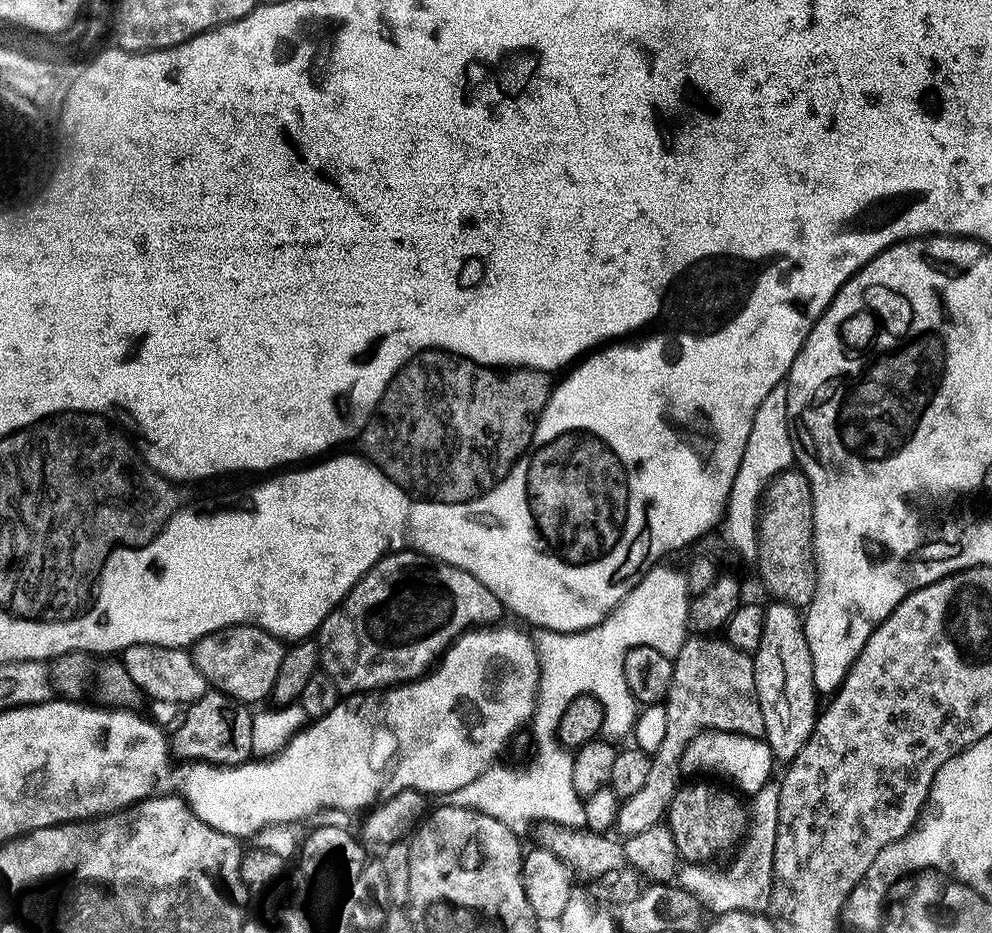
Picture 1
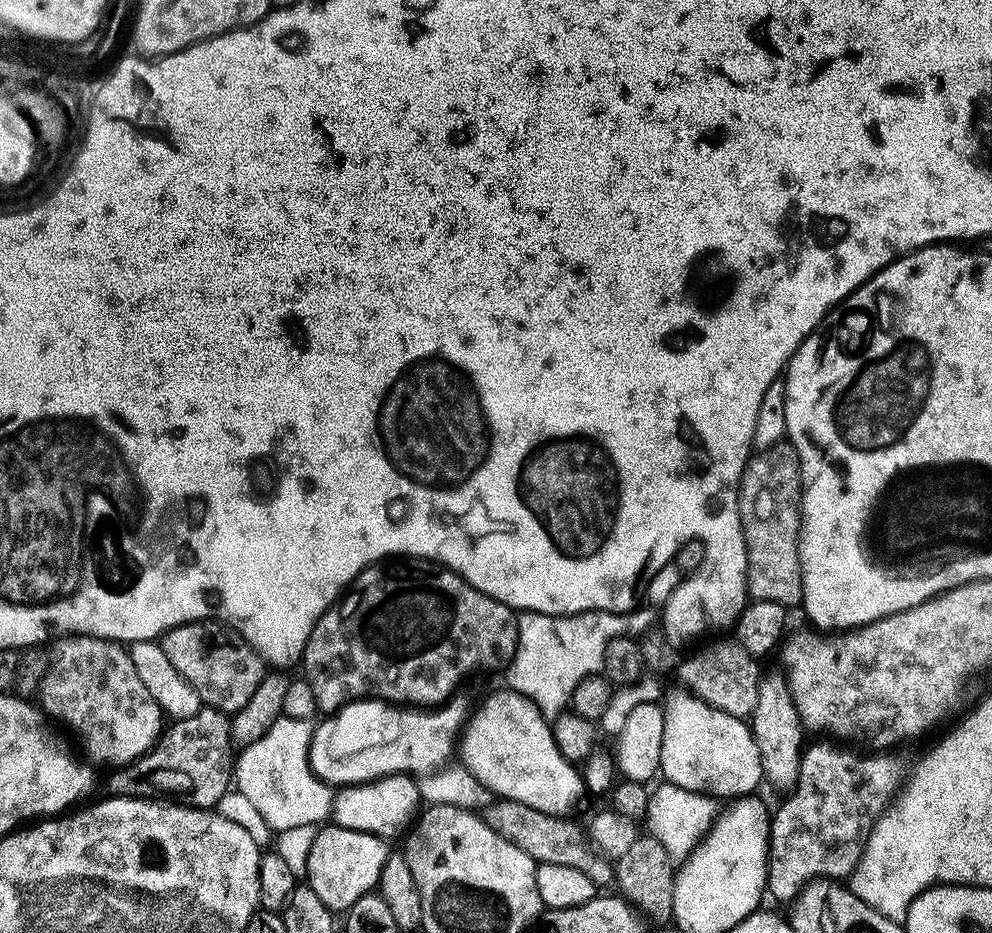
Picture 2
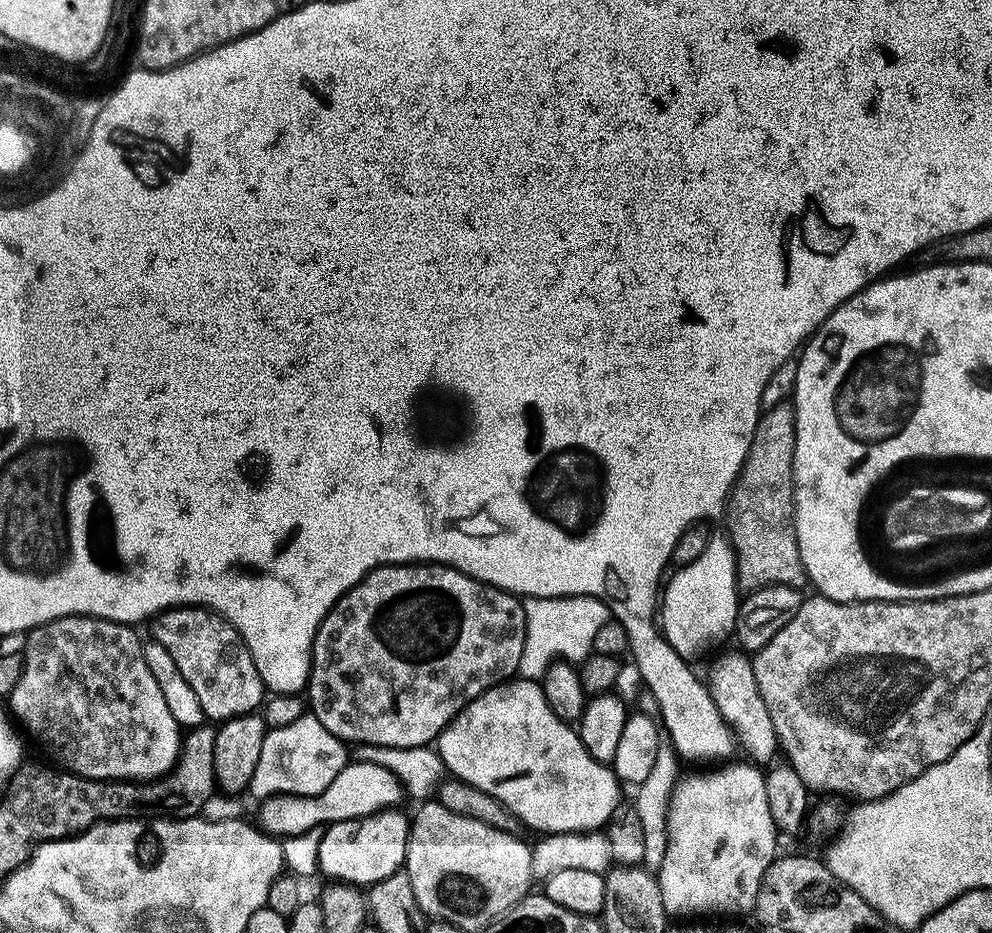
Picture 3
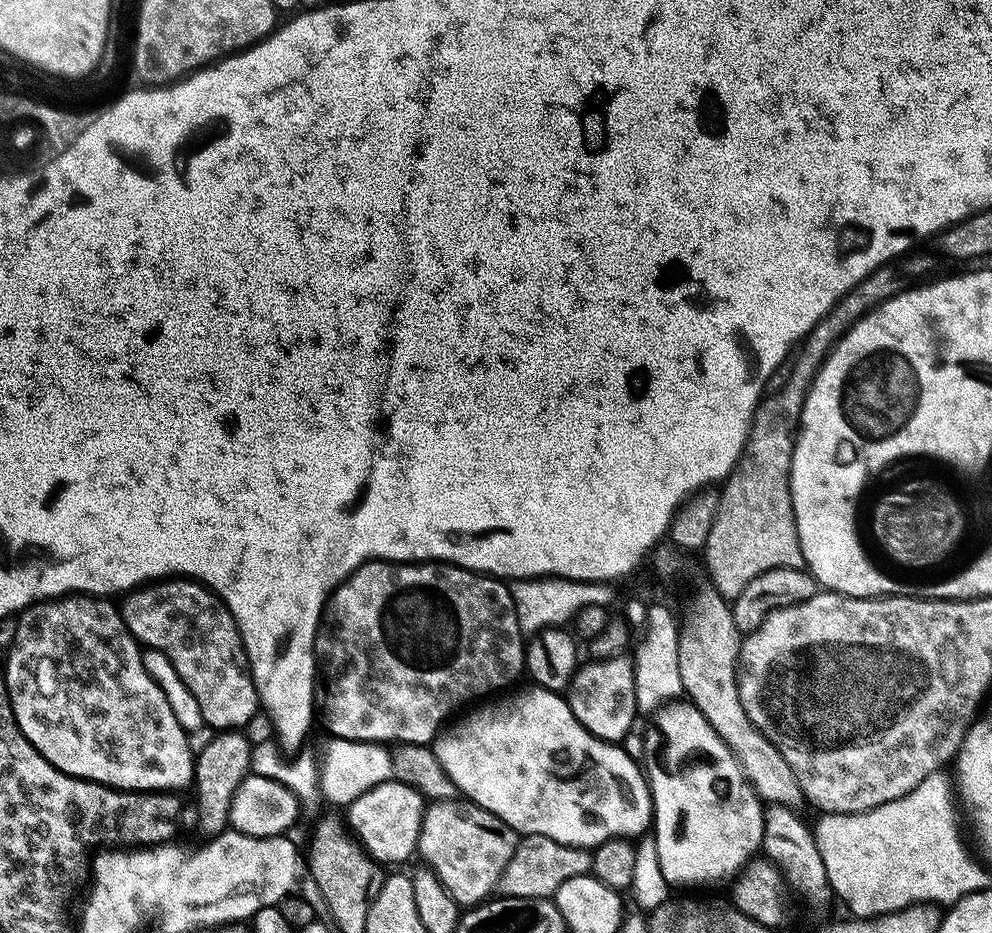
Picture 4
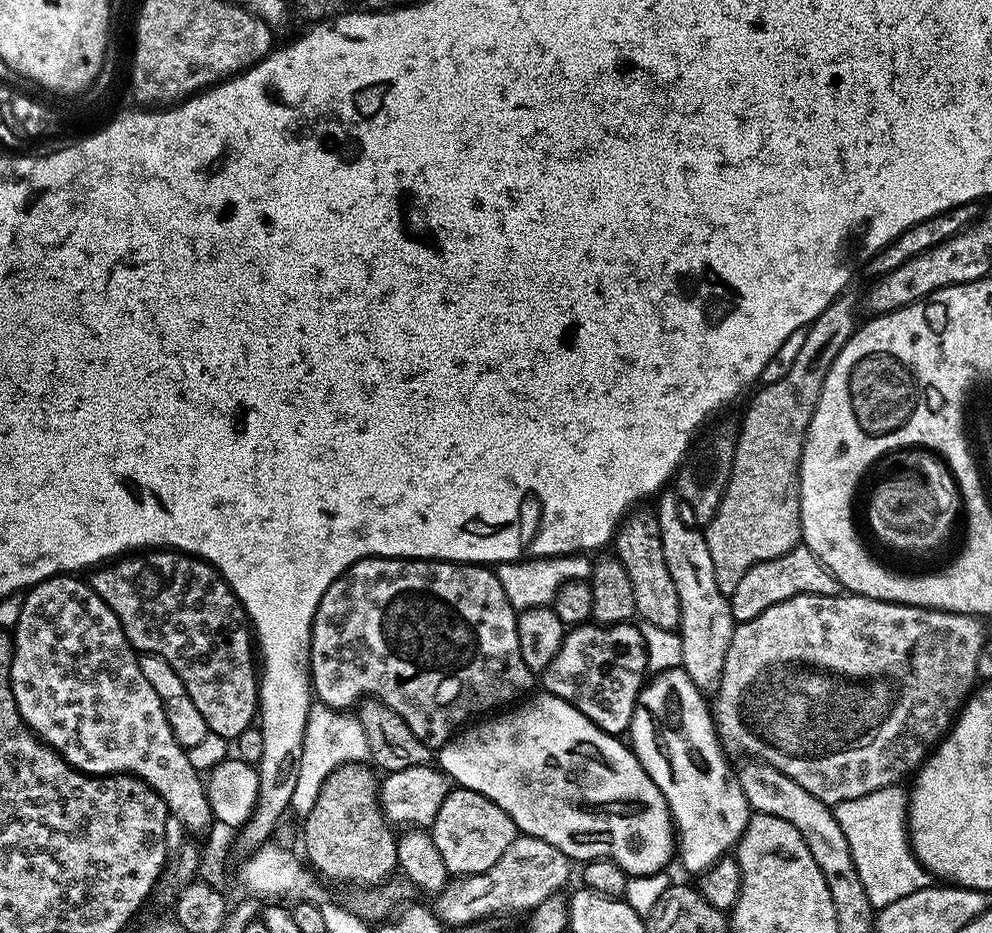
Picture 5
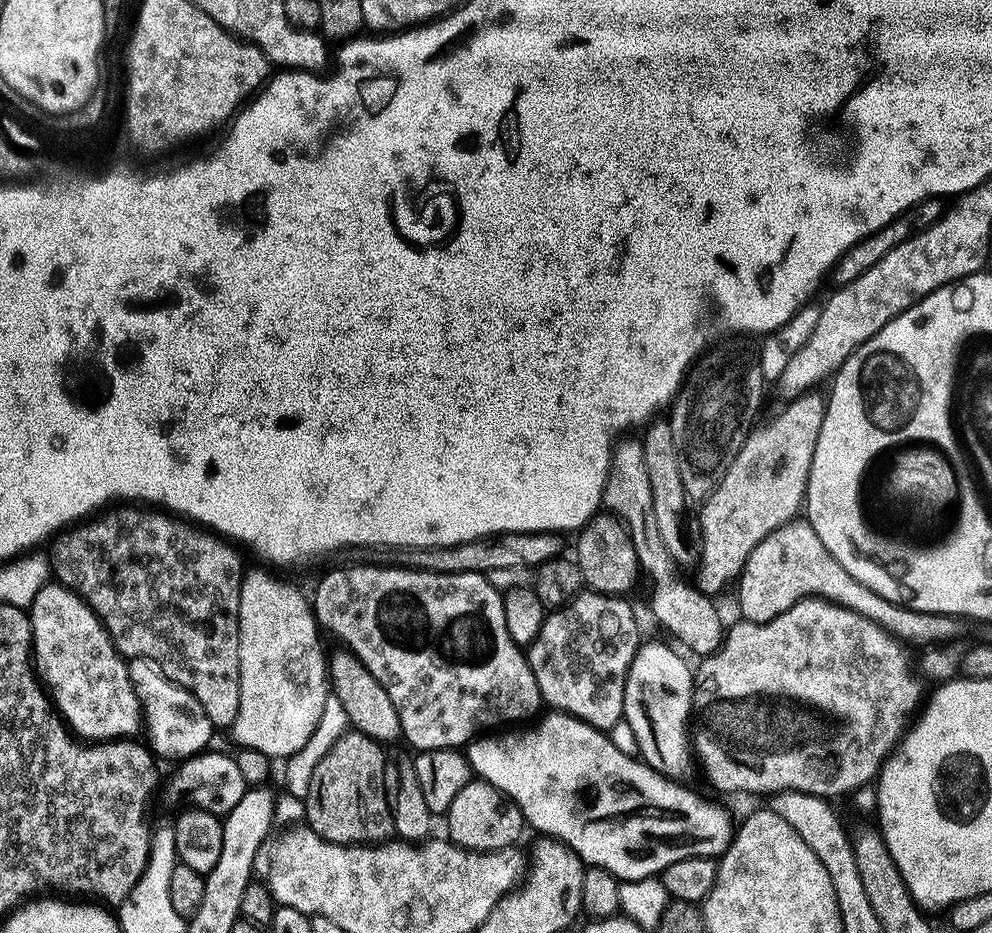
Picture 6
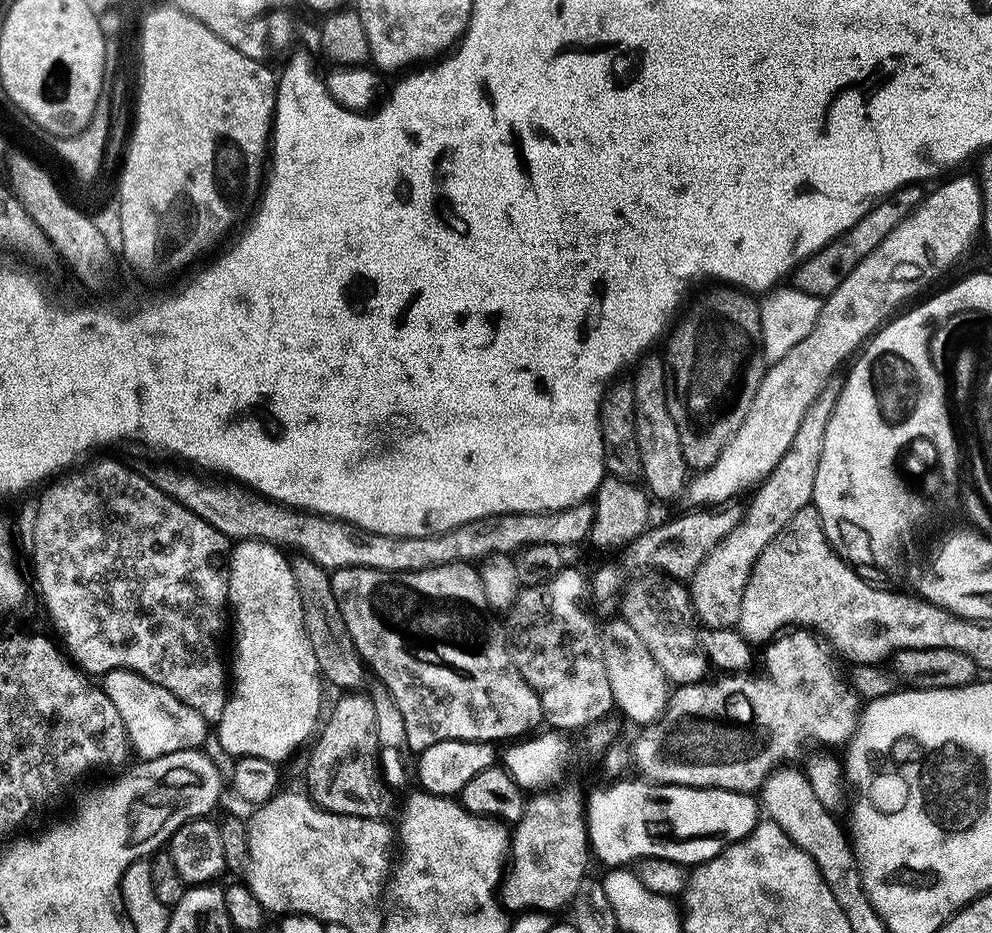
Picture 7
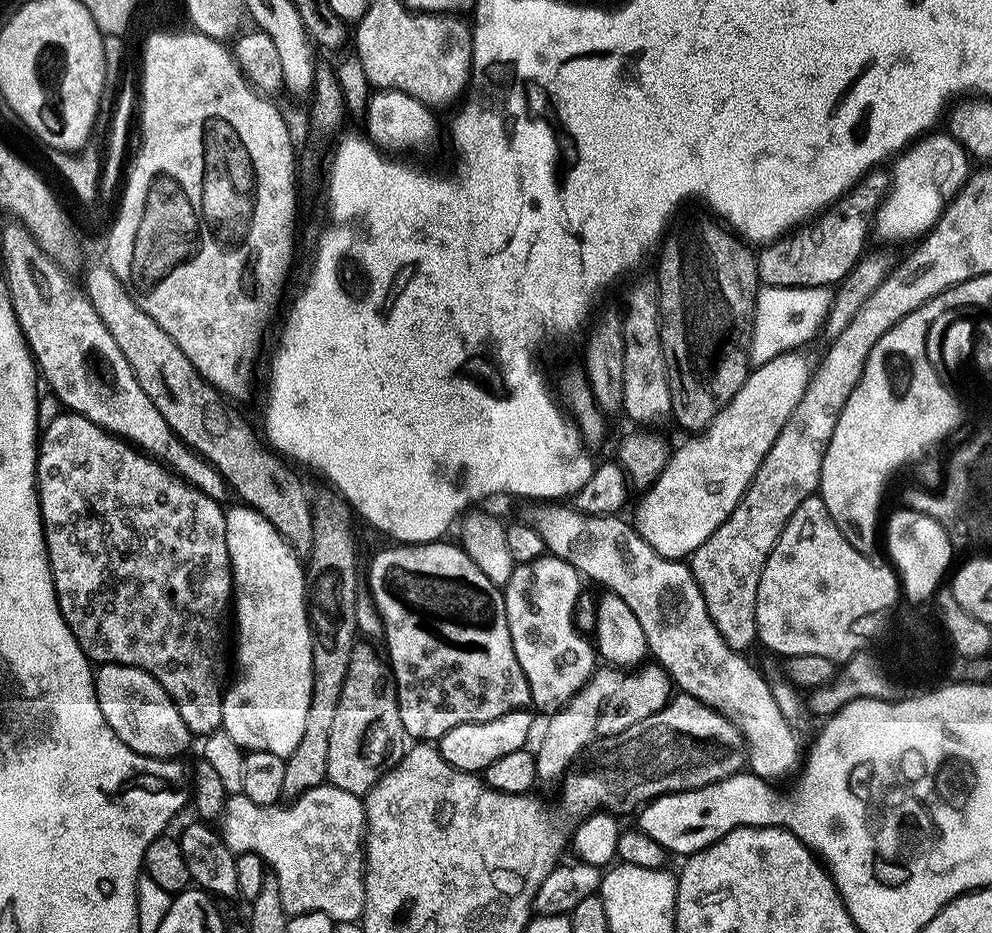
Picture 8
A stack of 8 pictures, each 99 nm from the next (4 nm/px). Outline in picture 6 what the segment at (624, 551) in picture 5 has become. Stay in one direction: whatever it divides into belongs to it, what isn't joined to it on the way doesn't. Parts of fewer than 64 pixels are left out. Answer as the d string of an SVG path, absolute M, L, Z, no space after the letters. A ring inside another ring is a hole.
M624 438L617 443L612 454L612 469L606 482L603 507L611 515L616 516L628 528L630 538L634 542L634 550L638 556L641 573L652 583L652 616L673 636L681 640L692 652L697 652L700 658L715 656L721 644L726 639L726 624L720 621L720 612L713 601L703 592L692 588L679 576L678 566L674 558L670 558L670 550L666 550L666 542L662 542L662 533L658 530L658 517L654 514L654 490L650 487L650 470L646 470L646 454L644 445L639 439Z

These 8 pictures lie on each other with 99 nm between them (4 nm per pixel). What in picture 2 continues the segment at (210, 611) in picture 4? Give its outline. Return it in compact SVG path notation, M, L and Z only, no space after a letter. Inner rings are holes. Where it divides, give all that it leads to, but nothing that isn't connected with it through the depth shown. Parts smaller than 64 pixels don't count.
M200 620L196 624L183 624L166 633L162 643L174 670L198 690L201 705L217 708L219 712L235 714L242 710L266 678L266 665L260 653L227 623Z

